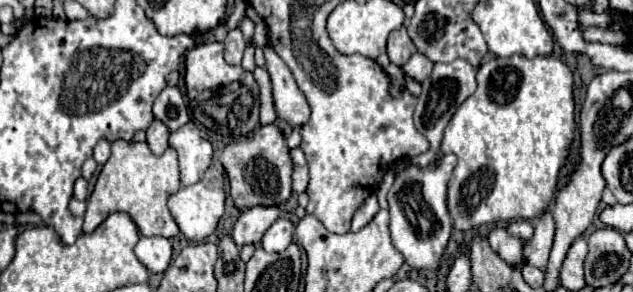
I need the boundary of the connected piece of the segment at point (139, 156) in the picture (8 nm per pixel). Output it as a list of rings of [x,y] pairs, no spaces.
[[[112,141],[112,155],[102,167],[96,187],[88,197],[88,209],[84,215],[84,233],[92,233],[110,213],[124,211],[132,217],[138,231],[146,237],[162,235],[176,237],[180,233],[166,199],[172,191],[180,187],[180,171],[178,171],[178,155],[172,147],[168,147],[160,157],[156,157],[148,143],[136,141]]]

